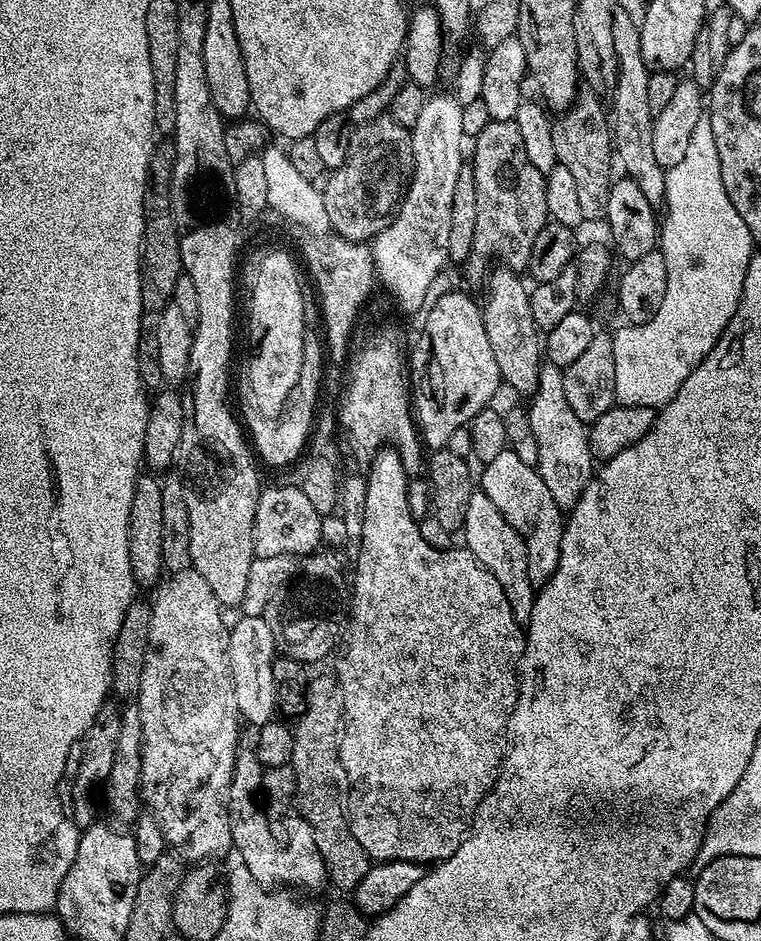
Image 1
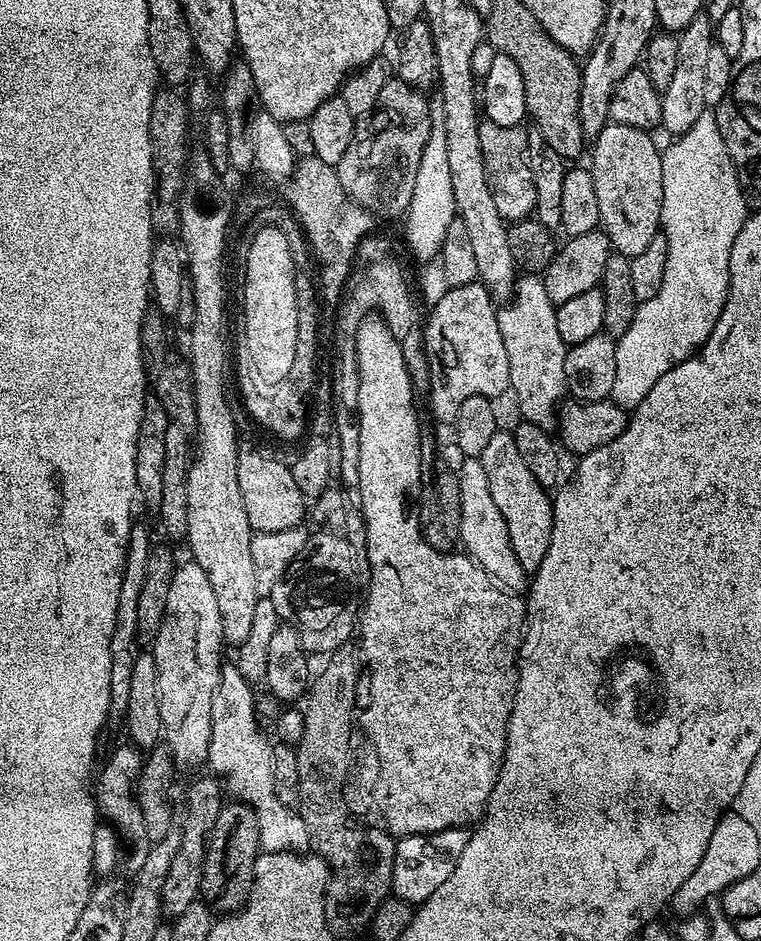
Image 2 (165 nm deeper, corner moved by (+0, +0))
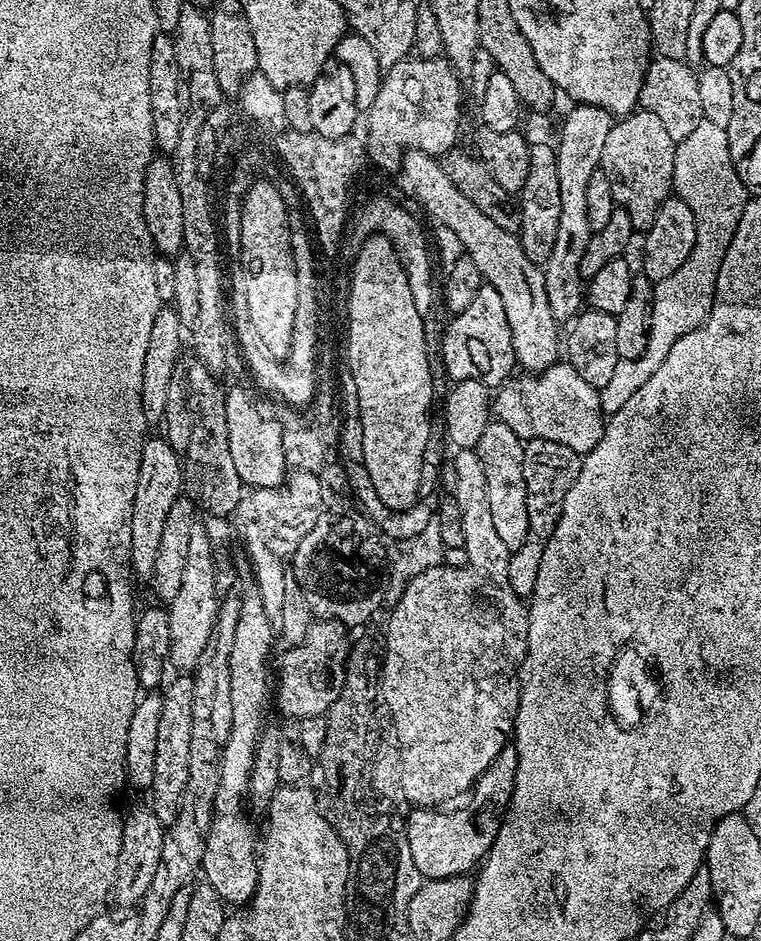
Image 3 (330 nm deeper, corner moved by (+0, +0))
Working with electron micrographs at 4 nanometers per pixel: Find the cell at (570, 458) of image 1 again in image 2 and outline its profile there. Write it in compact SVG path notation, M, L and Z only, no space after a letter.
M536 274L521 275L517 279L511 302L497 316L502 340L506 345L507 361L510 362L509 387L518 394L522 417L540 429L553 431L568 392L565 382L568 345L562 342L556 307L548 298L543 279Z

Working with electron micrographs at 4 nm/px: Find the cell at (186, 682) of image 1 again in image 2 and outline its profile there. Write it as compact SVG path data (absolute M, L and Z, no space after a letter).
M187 562L175 569L170 582L170 594L166 594L166 610L162 626L154 633L150 651L158 670L158 710L162 740L170 751L173 761L180 764L196 764L208 755L208 739L211 728L211 702L219 684L220 651L226 648L222 630L222 614L218 614L218 601L214 598L214 586L206 578L206 570L195 562Z

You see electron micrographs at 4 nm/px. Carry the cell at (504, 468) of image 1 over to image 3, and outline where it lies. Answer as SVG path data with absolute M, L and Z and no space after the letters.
M493 419L486 426L485 433L475 447L486 474L486 499L490 502L490 518L494 520L494 530L509 552L516 554L527 540L528 511L526 510L526 478L522 478L522 454L524 444L501 420Z

